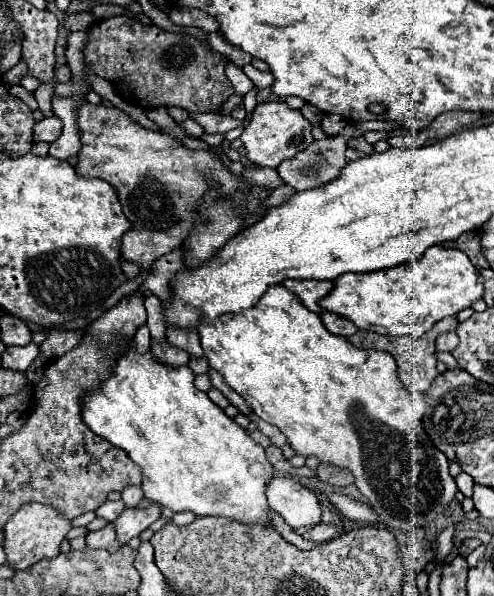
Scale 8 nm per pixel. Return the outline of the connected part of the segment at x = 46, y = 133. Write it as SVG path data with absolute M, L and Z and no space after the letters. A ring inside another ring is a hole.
M56 116L44 118L34 126L34 142L54 142L60 136L60 130L62 122Z

